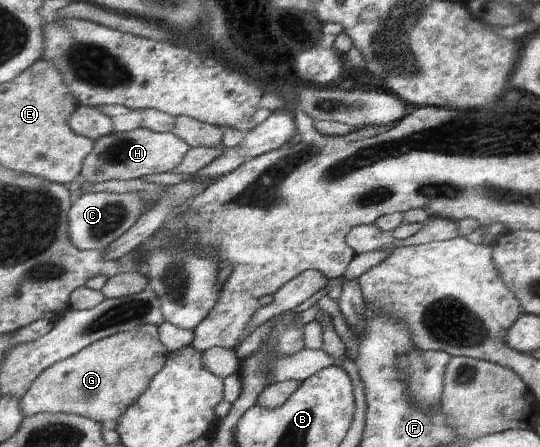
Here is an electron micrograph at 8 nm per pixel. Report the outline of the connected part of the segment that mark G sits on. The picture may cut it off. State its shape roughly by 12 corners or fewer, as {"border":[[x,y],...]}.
{"border":[[158,325],[85,346],[33,380],[25,416],[112,427],[164,366]]}

